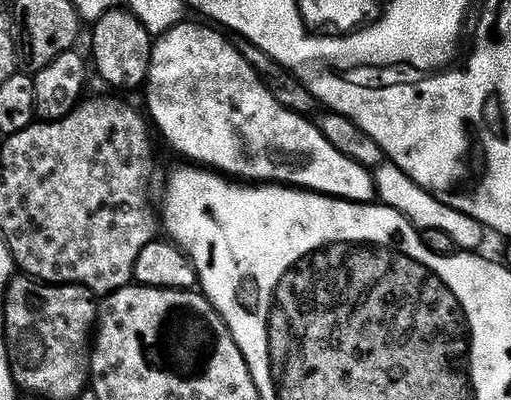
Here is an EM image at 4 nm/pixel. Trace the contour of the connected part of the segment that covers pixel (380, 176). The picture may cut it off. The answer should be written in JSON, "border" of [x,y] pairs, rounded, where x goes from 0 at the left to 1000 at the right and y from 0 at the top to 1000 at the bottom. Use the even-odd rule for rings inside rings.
{"border":[[[751,403],[748,415],[732,418],[730,433],[734,483],[748,513],[785,530],[785,540],[793,540],[822,578],[853,573],[871,580],[886,600],[892,628],[937,630],[947,623],[943,615],[949,570],[933,550],[926,550],[926,540],[910,540],[910,530],[894,530],[894,520],[855,500],[840,480],[832,480],[832,470],[800,450],[800,440],[793,440],[793,430],[785,430],[785,420],[777,420],[767,405]]]}

